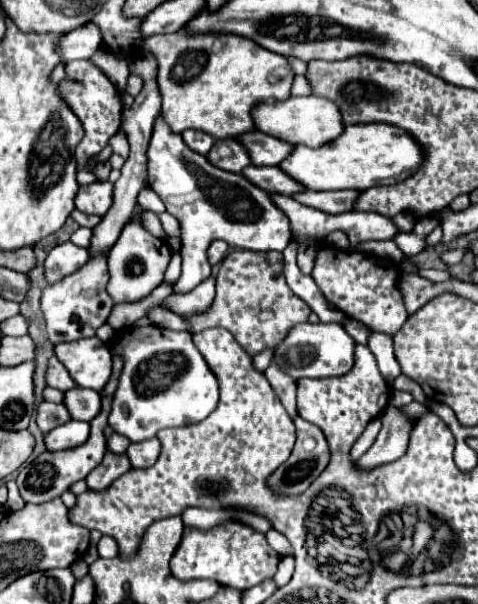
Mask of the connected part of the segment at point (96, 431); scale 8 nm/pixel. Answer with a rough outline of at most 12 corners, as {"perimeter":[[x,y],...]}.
{"perimeter":[[102,398],[85,445],[45,451],[17,477],[27,503],[61,497],[107,451]]}

